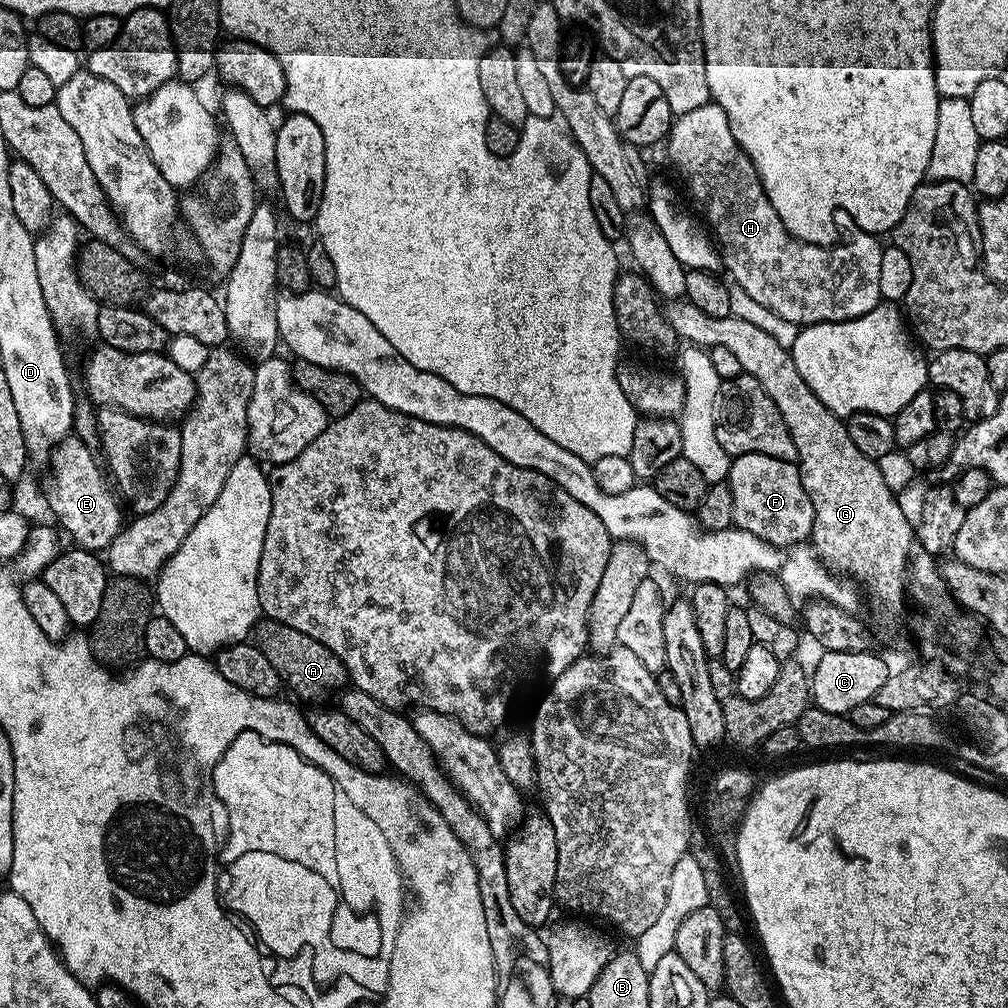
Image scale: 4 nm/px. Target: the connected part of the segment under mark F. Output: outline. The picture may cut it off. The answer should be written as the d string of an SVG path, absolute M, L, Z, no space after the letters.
M742 454L731 457L727 481L730 494L734 494L733 525L743 532L770 542L775 548L790 549L795 544L805 543L811 537L814 526L814 506L802 486L799 467L791 460L770 458L770 454Z

